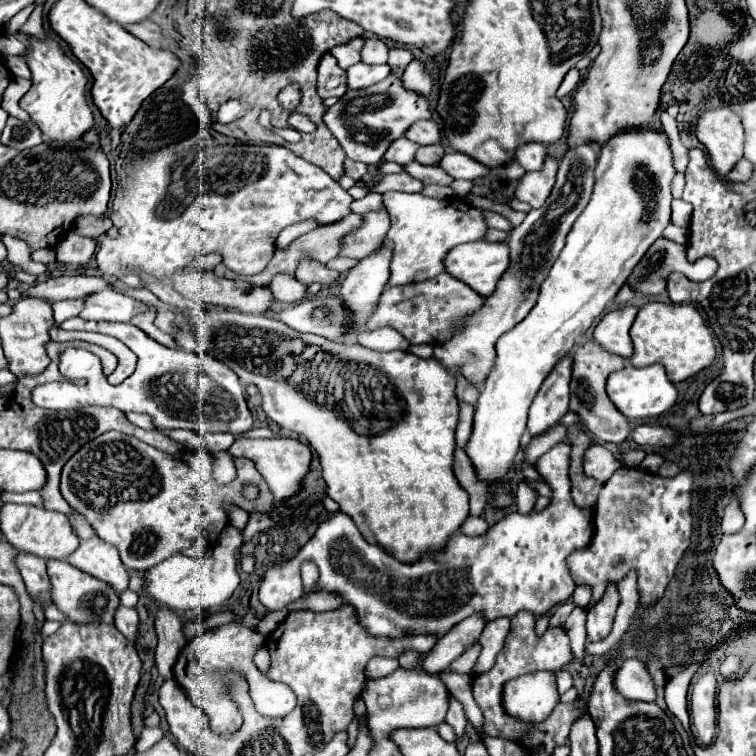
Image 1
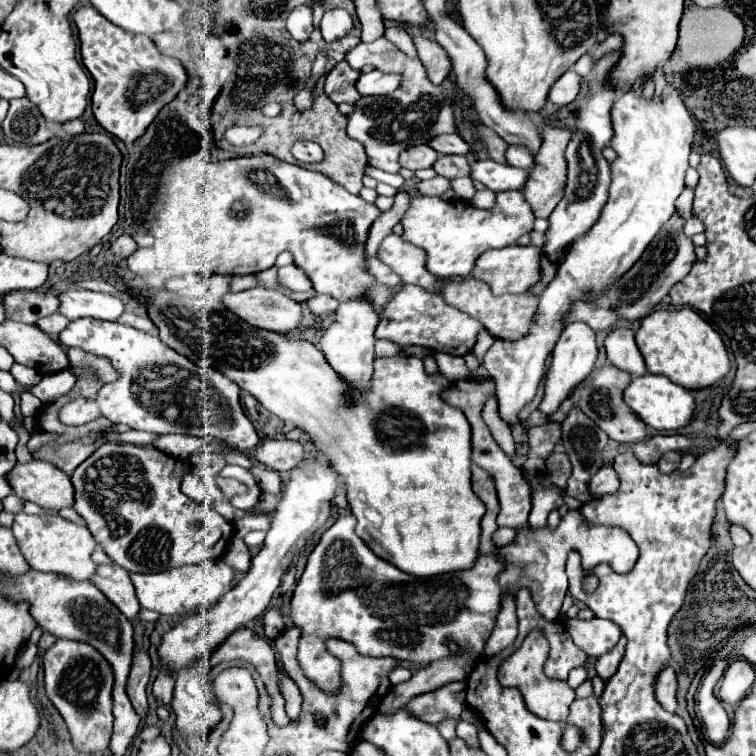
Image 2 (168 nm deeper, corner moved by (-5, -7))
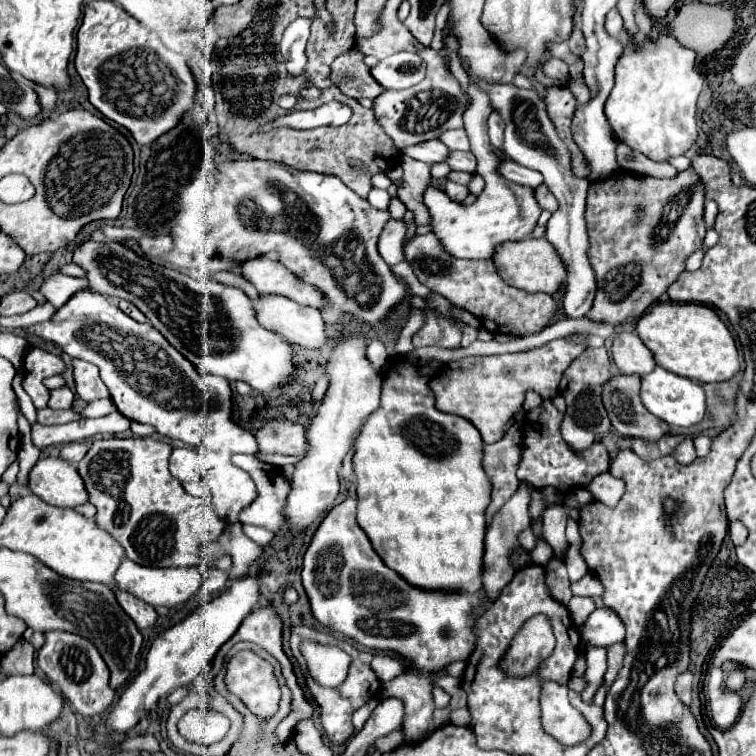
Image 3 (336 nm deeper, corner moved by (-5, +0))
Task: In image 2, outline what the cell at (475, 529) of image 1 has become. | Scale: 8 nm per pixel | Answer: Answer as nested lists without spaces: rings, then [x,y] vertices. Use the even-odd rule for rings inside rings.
[[[500,527],[500,529],[492,535],[492,541],[494,541],[498,547],[504,547],[504,545],[508,545],[514,537],[516,537],[516,529],[506,529],[506,527]]]

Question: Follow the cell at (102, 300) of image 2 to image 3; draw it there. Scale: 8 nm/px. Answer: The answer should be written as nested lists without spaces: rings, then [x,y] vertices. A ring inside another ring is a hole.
[[[58,272],[58,274],[52,274],[48,280],[44,280],[38,290],[46,298],[46,302],[50,302],[54,308],[60,308],[62,304],[68,302],[72,294],[84,288],[88,288],[86,278],[72,278]]]

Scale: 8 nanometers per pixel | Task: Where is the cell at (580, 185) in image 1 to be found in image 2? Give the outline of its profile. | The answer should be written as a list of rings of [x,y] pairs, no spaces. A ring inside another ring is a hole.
[[[616,51],[614,55],[606,55],[604,59],[594,63],[596,77],[594,77],[594,81],[590,81],[590,97],[588,97],[586,107],[580,109],[580,115],[576,119],[578,127],[572,133],[572,141],[566,147],[568,181],[566,181],[564,197],[556,205],[552,215],[548,217],[550,225],[548,225],[548,229],[544,233],[546,241],[540,247],[540,283],[536,283],[536,287],[528,289],[528,293],[532,293],[532,295],[540,295],[548,287],[548,283],[554,279],[560,263],[564,261],[570,245],[576,241],[576,237],[584,235],[596,223],[596,219],[600,215],[600,209],[604,207],[604,203],[608,199],[610,163],[602,157],[602,147],[608,145],[612,135],[614,135],[610,109],[612,109],[612,103],[616,103],[620,91],[612,89],[606,79],[608,79],[610,69],[618,61],[618,57],[620,57],[620,51]]]

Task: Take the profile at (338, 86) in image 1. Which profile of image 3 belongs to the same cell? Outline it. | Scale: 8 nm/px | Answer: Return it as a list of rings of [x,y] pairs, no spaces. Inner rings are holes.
[[[356,48],[338,56],[332,62],[330,78],[346,96],[356,100],[360,98],[374,100],[384,92],[384,88],[380,88],[380,84],[372,80],[370,68],[364,64],[364,54],[360,54]]]

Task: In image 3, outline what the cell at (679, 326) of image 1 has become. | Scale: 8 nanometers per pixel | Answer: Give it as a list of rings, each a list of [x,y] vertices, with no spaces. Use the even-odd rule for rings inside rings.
[[[656,304],[638,320],[636,332],[652,350],[656,364],[678,376],[704,384],[730,380],[740,370],[738,350],[730,330],[720,316],[704,304]]]

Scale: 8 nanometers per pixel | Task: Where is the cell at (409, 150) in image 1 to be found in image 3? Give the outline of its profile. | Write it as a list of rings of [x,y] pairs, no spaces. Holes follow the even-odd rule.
[[[428,140],[416,146],[408,146],[404,150],[406,156],[412,156],[414,160],[422,160],[426,164],[436,164],[436,162],[444,162],[450,154],[450,150],[440,142],[440,140]]]

